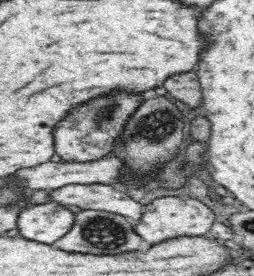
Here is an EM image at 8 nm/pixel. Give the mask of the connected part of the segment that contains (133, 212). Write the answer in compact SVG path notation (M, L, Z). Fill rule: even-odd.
M95 183L93 185L67 185L51 190L51 202L61 206L73 205L81 209L93 209L121 214L132 221L137 221L142 214L143 205L134 201L113 185Z

